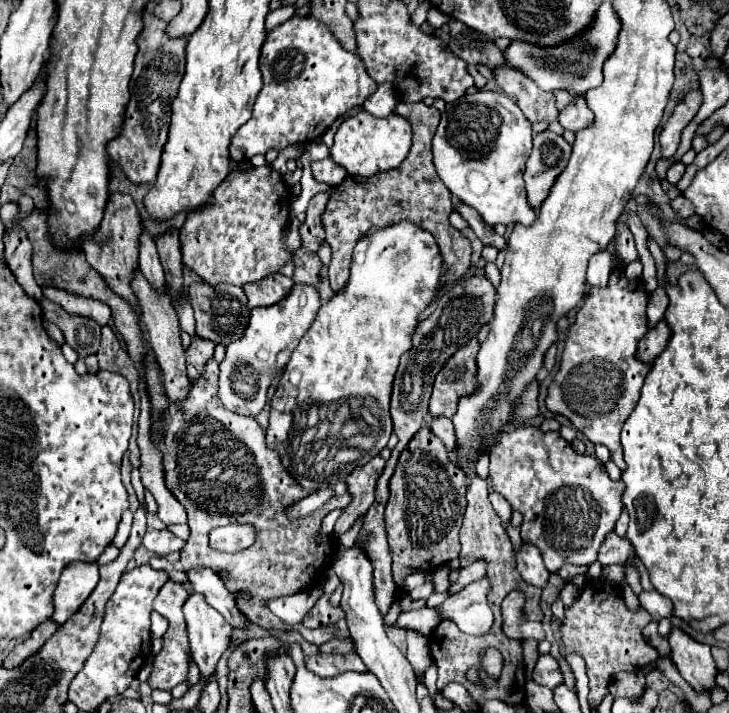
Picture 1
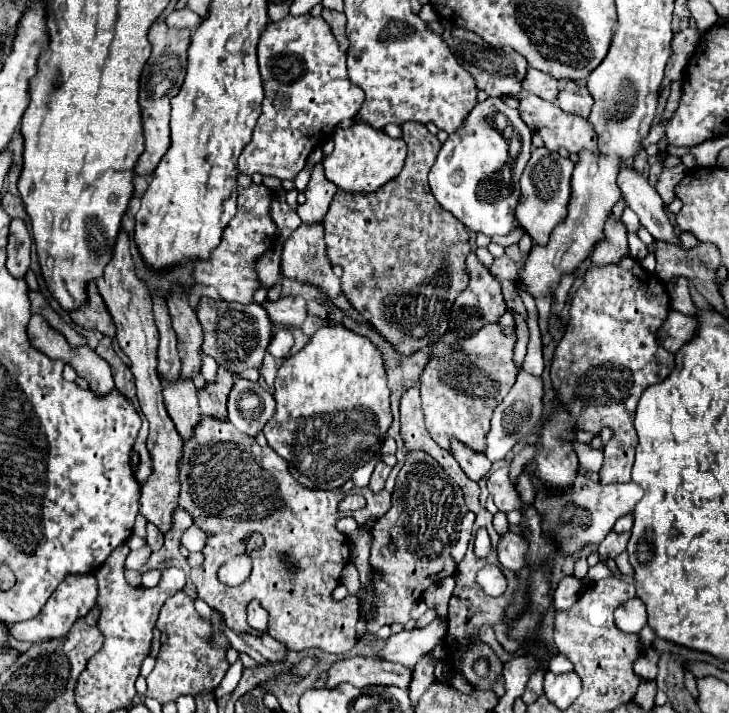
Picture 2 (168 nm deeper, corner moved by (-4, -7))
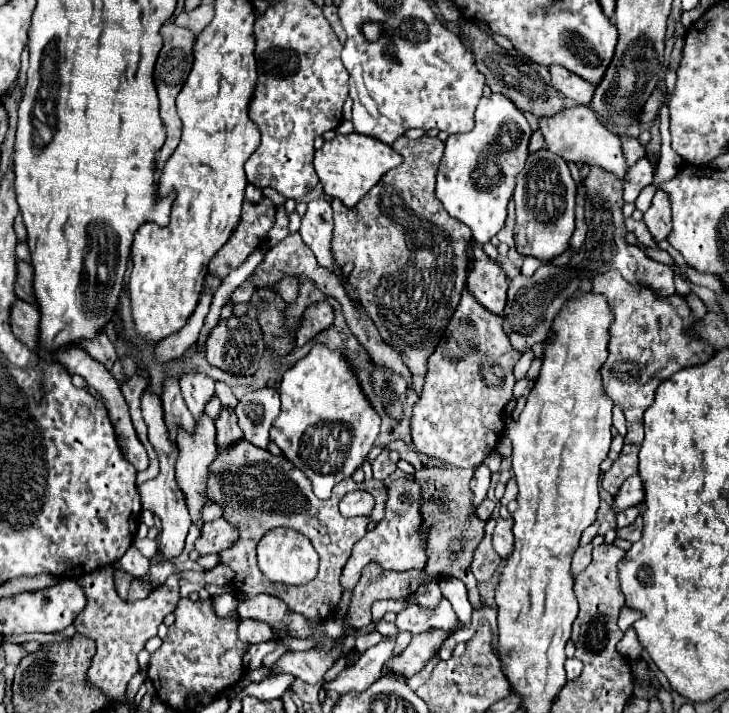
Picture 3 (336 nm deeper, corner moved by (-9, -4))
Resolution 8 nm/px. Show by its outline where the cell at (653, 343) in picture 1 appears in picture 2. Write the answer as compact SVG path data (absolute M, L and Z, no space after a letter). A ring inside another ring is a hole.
M670 310L666 322L658 330L658 342L670 352L678 352L686 342L690 342L696 334L698 320L696 316L684 316L676 310Z

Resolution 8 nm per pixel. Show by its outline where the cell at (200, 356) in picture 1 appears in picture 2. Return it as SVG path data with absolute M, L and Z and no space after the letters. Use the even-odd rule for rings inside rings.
M218 368L218 382L206 384L206 388L198 392L202 414L218 420L228 420L226 402L228 402L230 390L232 390L232 374L228 370Z

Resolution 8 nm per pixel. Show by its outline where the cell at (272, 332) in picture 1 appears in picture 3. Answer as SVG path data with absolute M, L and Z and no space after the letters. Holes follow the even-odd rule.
M273 387L247 391L239 399L239 405L235 407L239 427L243 429L245 439L263 449L267 447L269 429L273 427L273 421L279 417L279 411L281 411L281 401L277 389Z

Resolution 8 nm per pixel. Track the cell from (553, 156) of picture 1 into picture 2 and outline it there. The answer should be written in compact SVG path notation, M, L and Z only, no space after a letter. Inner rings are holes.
M534 148L532 158L528 160L522 176L520 176L520 198L516 206L518 224L530 234L532 242L538 246L546 246L552 230L564 222L570 202L570 176L574 170L574 162L562 158L558 152L550 152L546 148Z

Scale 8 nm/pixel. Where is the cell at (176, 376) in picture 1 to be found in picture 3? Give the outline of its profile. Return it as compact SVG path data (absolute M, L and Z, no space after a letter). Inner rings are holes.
M203 415L203 419L197 419L197 425L195 425L195 435L183 435L183 431L179 431L179 463L177 463L177 483L181 487L181 491L185 493L185 499L187 499L187 507L189 507L189 513L191 513L191 519L197 527L199 525L199 511L201 507L207 503L205 495L203 495L203 487L205 487L205 481L207 481L207 467L211 465L211 461L215 459L215 453L217 453L217 443L215 443L215 425L213 425L213 419L209 415Z

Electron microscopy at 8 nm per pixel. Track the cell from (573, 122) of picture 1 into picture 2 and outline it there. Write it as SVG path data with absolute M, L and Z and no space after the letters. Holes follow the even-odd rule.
M568 80L564 84L564 88L558 92L558 100L556 102L568 114L582 114L582 116L588 116L590 114L590 106L592 106L592 98L590 98L590 92L586 90L586 86L584 84L576 84L572 80Z

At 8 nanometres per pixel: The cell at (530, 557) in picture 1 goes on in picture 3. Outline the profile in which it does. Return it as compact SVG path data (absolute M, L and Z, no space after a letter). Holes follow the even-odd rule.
M497 519L497 527L493 531L493 549L503 559L507 559L507 555L511 555L511 547L515 543L511 527L513 527L513 519Z

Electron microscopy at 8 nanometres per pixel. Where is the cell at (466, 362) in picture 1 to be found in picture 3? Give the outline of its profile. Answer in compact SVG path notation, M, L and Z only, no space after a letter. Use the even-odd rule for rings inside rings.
M465 289L435 353L427 361L423 389L419 401L413 407L411 437L417 451L421 451L423 455L443 459L455 467L477 467L479 463L483 463L483 459L495 449L497 441L503 435L501 413L507 401L511 399L513 387L517 383L513 369L519 357L521 353L511 347L511 341L503 331L503 319L481 307Z

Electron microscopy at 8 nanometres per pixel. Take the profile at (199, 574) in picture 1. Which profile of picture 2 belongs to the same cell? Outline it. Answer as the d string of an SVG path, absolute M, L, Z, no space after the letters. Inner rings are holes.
M242 634L242 638L248 642L248 646L258 650L268 662L284 662L286 660L288 648L280 642L276 642L274 638L250 638L250 634Z

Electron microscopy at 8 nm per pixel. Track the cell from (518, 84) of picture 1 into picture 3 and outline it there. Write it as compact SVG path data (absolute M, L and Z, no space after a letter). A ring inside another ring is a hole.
M585 105L565 107L563 111L551 115L551 119L539 119L539 131L545 137L547 149L555 151L565 161L575 161L575 163L587 163L587 165L601 167L601 169L613 173L621 183L625 181L629 165L627 165L627 159L623 155L621 139L597 119L593 109L589 109Z

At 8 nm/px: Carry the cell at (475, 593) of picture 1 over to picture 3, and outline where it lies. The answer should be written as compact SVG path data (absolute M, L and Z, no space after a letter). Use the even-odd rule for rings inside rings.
M385 637L377 645L369 647L349 669L343 669L335 681L327 683L327 689L337 693L365 691L373 681L379 679L379 671L391 659L395 649L395 637Z

